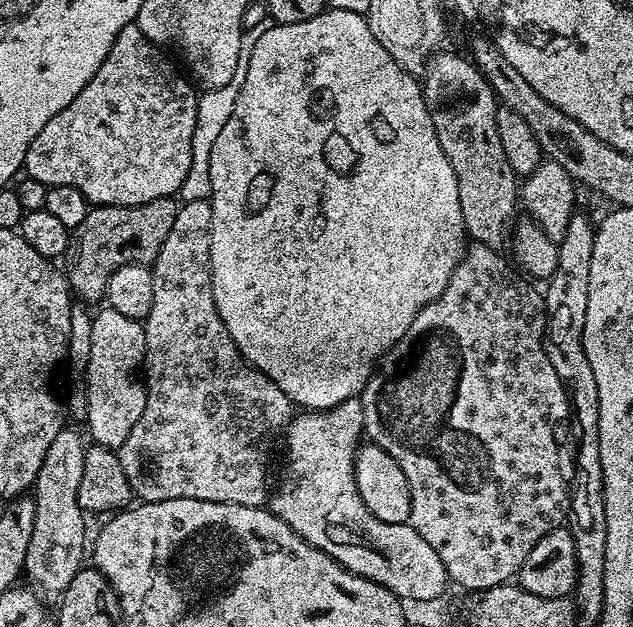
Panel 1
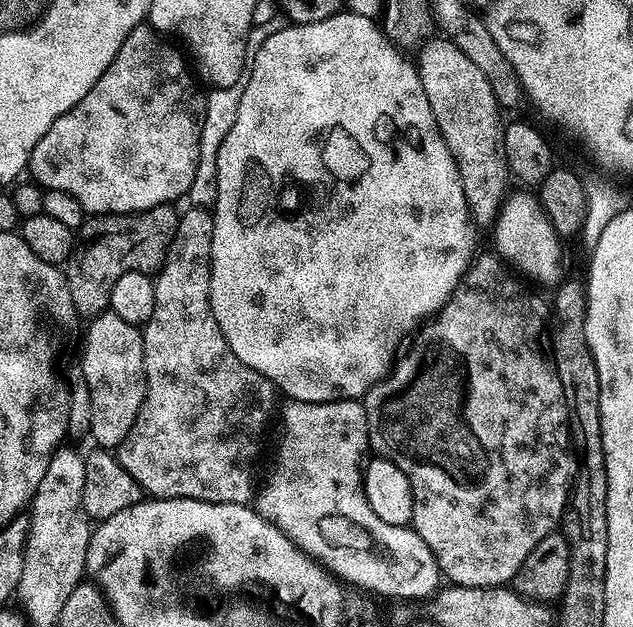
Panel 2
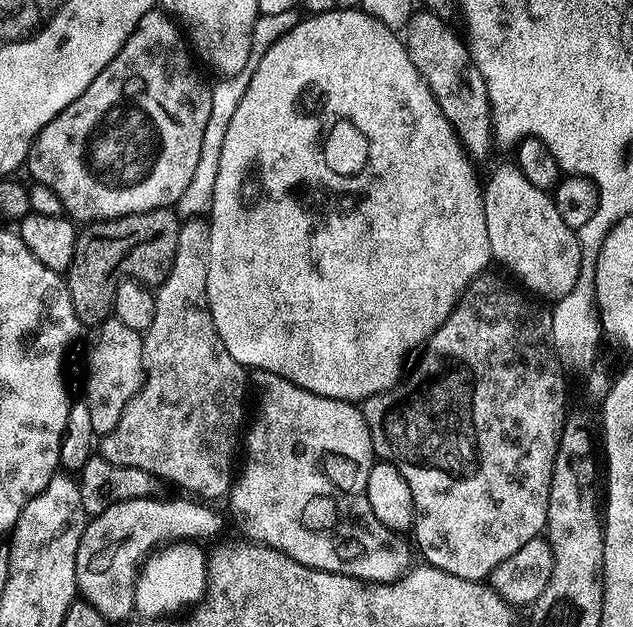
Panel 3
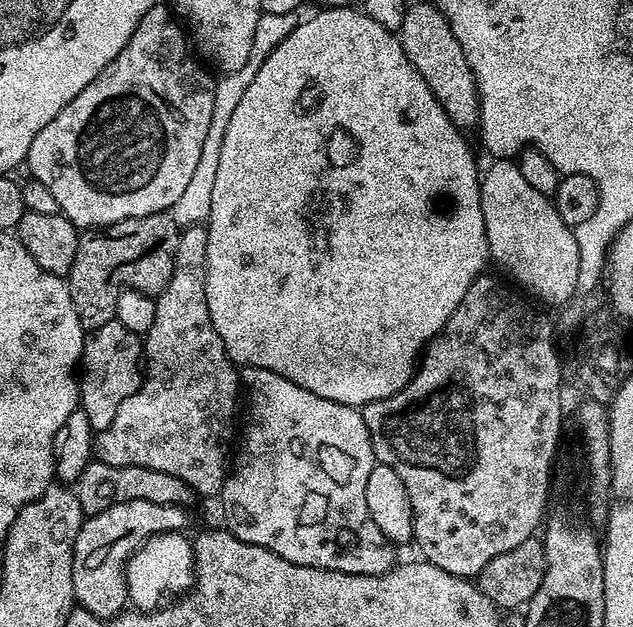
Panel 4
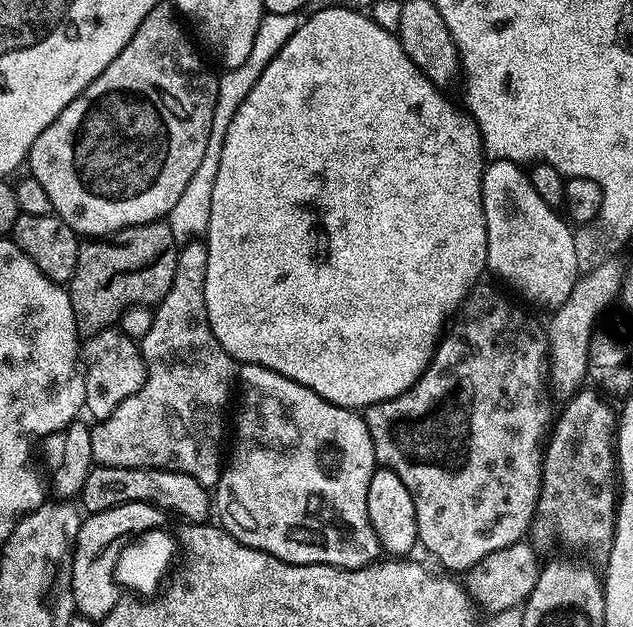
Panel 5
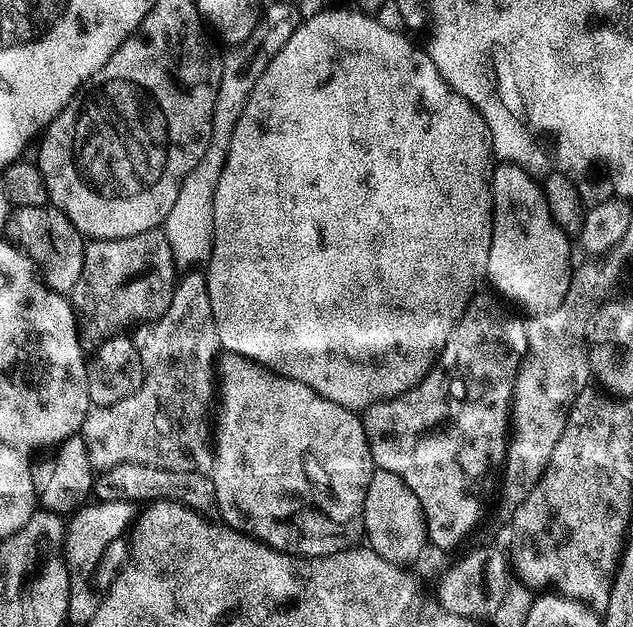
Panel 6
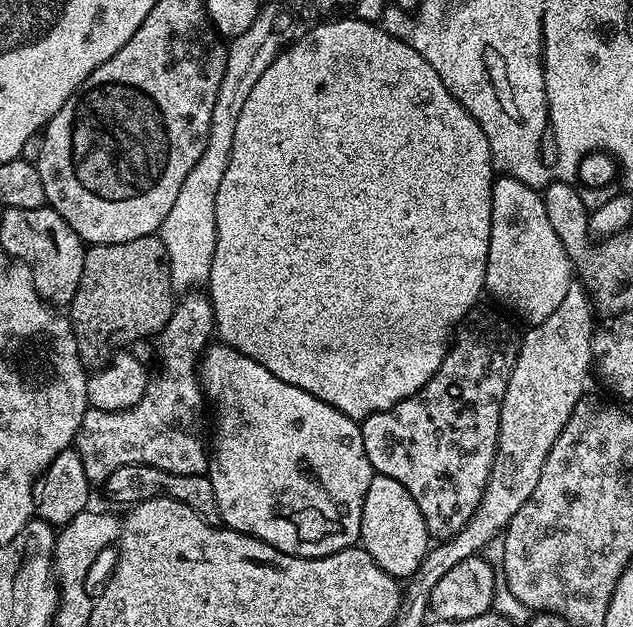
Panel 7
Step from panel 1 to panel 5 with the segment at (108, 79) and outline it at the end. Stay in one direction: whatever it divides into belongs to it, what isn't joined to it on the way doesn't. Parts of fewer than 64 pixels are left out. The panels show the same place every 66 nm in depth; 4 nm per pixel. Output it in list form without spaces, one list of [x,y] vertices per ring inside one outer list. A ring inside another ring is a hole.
[[[161,2],[158,6],[154,6],[154,10],[150,10],[150,14],[142,18],[142,26],[134,30],[134,38],[130,38],[130,42],[122,46],[122,54],[118,54],[118,58],[114,58],[114,62],[110,62],[110,66],[106,66],[106,70],[102,70],[102,74],[98,74],[98,78],[94,78],[94,82],[90,82],[86,90],[82,90],[82,94],[75,96],[66,106],[66,110],[62,110],[62,114],[58,114],[58,118],[54,118],[54,122],[50,122],[46,130],[42,130],[42,134],[38,134],[34,146],[28,152],[27,171],[34,178],[38,178],[38,182],[42,182],[52,203],[52,212],[65,220],[81,237],[108,238],[113,232],[135,228],[137,224],[163,221],[174,206],[174,202],[178,202],[182,190],[186,190],[194,170],[198,170],[198,165],[202,162],[202,154],[206,154],[206,142],[210,142],[210,126],[214,122],[214,106],[218,102],[220,77],[204,65],[203,58],[196,53],[195,46],[188,41],[183,26],[185,27],[181,17],[171,3]]]

